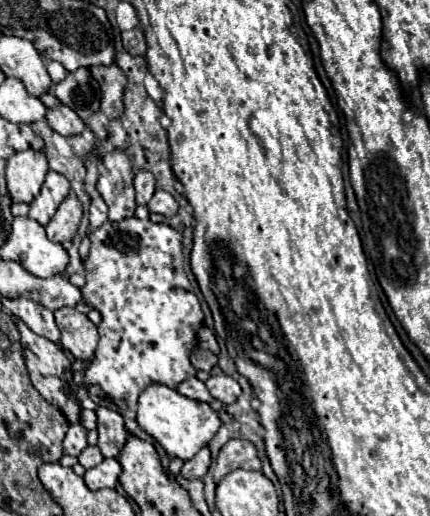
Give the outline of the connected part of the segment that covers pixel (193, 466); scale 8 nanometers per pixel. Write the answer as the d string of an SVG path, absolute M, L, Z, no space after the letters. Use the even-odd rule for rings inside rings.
M201 448L193 458L189 458L183 468L181 468L181 474L185 478L203 478L207 474L207 468L209 468L209 462L211 462L211 454L209 454L209 448Z

